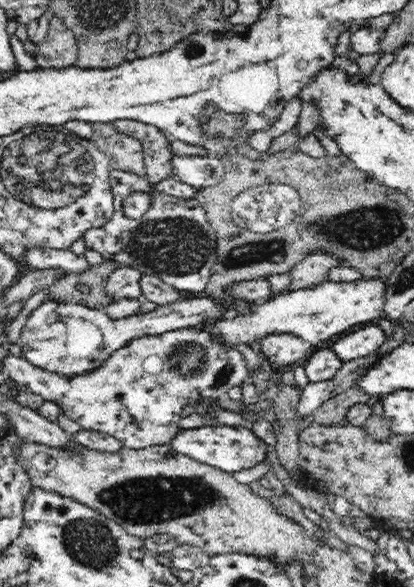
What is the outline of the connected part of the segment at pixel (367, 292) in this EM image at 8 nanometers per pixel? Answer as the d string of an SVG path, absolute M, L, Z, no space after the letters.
M364 279L358 282L334 282L320 285L312 290L299 290L274 297L267 304L256 308L248 317L221 317L211 333L225 338L229 344L244 342L255 348L256 342L263 336L290 332L300 337L309 348L318 344L328 344L342 336L348 330L354 330L366 322L376 323L383 314L384 283L381 279Z

